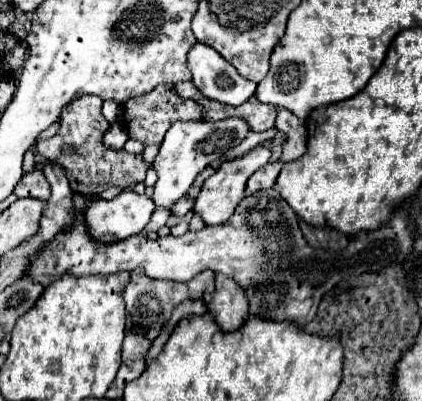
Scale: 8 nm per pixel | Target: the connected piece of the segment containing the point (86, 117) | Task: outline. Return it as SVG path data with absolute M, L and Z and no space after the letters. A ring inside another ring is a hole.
M82 95L70 105L62 109L60 115L60 127L58 133L48 139L36 143L36 151L42 157L58 159L66 171L66 177L70 179L72 191L82 195L98 195L108 187L118 187L122 191L132 191L138 183L146 177L146 165L142 161L142 155L130 155L126 151L112 151L102 145L102 135L110 127L110 123L102 115L102 99L96 95ZM64 145L74 145L74 155L62 155Z

